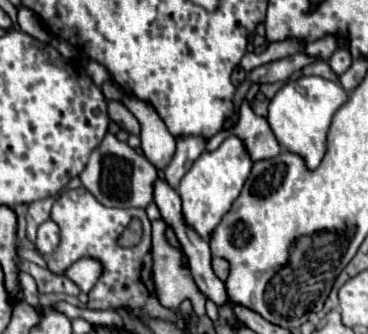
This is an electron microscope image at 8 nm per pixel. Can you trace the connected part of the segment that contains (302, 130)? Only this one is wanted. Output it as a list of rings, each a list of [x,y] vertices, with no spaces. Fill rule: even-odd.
[[[303,75],[295,81],[287,81],[275,93],[275,97],[269,103],[267,121],[279,145],[289,153],[299,155],[305,161],[305,167],[313,171],[321,163],[327,151],[327,131],[329,131],[331,119],[345,101],[347,101],[345,89],[339,83],[327,81],[323,77]]]

